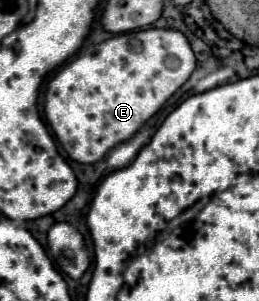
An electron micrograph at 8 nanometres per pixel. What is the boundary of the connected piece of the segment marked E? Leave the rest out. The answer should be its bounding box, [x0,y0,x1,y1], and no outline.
[44,28,196,163]

